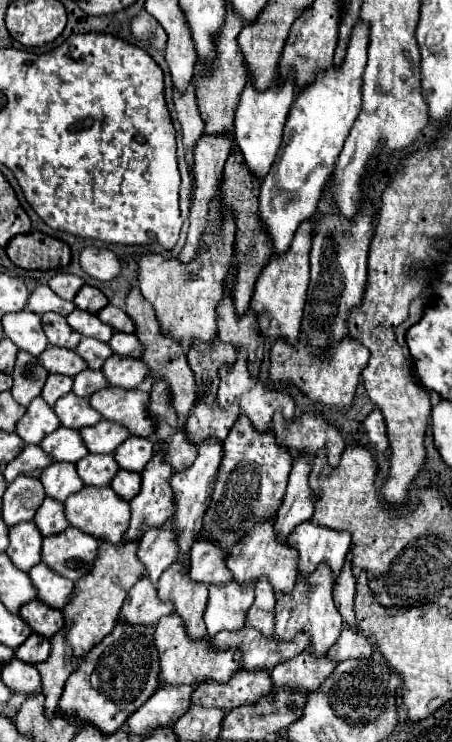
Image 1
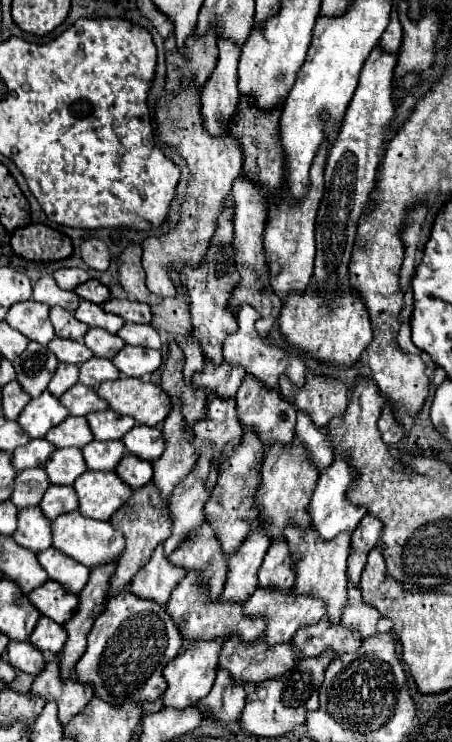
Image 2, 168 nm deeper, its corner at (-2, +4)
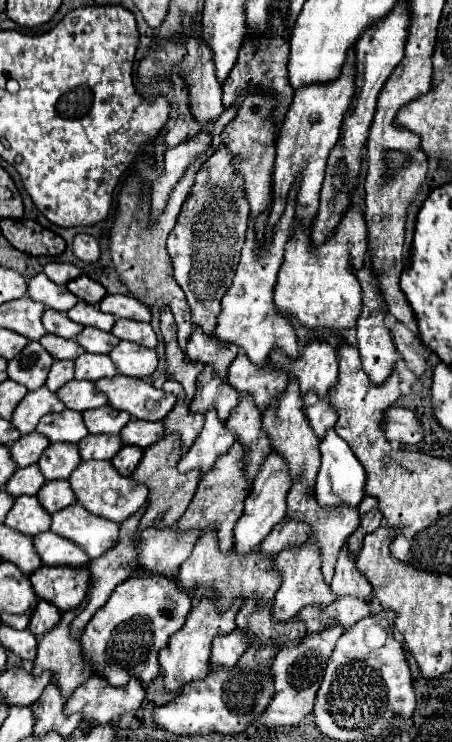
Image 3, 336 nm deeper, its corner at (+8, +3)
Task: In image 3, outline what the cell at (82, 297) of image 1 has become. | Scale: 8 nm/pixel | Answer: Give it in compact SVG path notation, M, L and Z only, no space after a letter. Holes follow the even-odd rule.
M79 276L79 278L71 280L67 284L67 288L69 288L69 292L73 292L79 300L83 300L87 304L97 304L105 296L105 288L87 276Z

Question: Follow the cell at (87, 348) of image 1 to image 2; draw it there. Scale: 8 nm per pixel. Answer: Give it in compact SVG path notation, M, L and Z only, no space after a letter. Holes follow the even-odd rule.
M91 327L85 333L83 341L97 357L105 357L105 359L111 359L113 355L117 355L125 345L123 339L119 339L119 335L113 335L101 327Z

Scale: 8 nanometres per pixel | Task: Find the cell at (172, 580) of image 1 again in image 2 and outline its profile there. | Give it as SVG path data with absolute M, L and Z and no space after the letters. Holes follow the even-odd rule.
M203 523L183 547L177 547L175 553L169 555L171 563L185 567L189 571L197 571L209 581L211 597L223 593L223 579L227 579L227 555L219 551L219 543L215 543L215 535L211 535L211 527Z

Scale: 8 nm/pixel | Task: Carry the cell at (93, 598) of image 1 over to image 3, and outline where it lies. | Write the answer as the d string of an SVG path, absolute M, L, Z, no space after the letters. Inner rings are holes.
M167 434L163 440L159 440L157 444L145 448L143 452L143 458L139 462L139 466L135 468L131 480L139 482L139 484L145 484L149 488L149 496L147 496L147 508L145 508L145 514L139 522L139 528L135 532L135 536L139 536L141 530L149 528L149 526L157 526L157 528L169 528L173 526L181 514L185 512L185 508L189 506L195 490L197 490L197 476L193 476L193 472L181 476L177 472L177 448L181 444L177 444L177 436L173 434Z

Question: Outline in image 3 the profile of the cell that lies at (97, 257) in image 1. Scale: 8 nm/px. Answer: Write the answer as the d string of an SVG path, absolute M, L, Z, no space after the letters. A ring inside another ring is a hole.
M77 234L73 240L73 252L79 260L91 264L91 262L97 262L99 258L99 244L89 234Z

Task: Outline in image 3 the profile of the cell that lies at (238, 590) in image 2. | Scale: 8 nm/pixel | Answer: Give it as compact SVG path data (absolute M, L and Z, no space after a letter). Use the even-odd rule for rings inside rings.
M271 452L269 460L265 460L265 468L261 468L261 476L257 476L257 480L253 482L253 490L249 492L247 500L245 500L245 510L243 516L237 520L233 532L235 532L235 550L241 556L251 554L257 544L261 544L261 540L271 532L271 528L275 524L279 524L285 516L285 496L289 492L291 484L289 480L285 480L285 464L281 464L281 458Z

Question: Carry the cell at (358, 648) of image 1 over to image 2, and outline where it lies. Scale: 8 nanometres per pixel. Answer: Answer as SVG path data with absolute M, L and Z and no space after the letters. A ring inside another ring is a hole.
M349 583L349 589L347 589L347 603L343 607L343 619L341 623L345 627L351 627L355 631L361 633L361 637L371 637L377 633L377 619L381 617L379 611L375 607L371 607L371 603L363 601L361 597L361 591L357 585Z

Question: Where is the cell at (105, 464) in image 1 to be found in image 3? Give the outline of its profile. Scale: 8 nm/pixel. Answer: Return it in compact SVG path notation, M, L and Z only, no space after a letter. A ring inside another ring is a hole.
M87 434L79 442L79 454L81 460L111 460L121 450L121 438L119 436L97 436Z

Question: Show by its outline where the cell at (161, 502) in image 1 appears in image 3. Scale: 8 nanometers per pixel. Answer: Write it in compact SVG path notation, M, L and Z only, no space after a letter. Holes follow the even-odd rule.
M167 380L163 384L163 392L177 396L177 402L175 402L173 410L167 414L167 418L163 420L163 426L165 426L165 432L179 434L179 438L181 438L181 452L179 454L185 456L185 452L193 446L193 440L197 440L197 436L203 428L203 416L189 412L189 408L185 406L183 388L175 380Z

